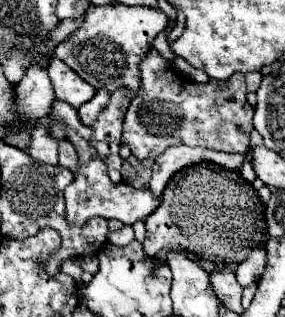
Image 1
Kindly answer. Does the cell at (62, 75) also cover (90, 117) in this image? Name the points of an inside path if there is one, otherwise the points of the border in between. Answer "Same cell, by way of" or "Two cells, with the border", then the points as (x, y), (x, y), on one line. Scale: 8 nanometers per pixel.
Two cells, with the border (78, 109), (81, 105), (84, 105), (86, 102), (88, 102), (88, 100), (91, 100), (94, 97), (94, 94), (96, 94), (97, 89)

